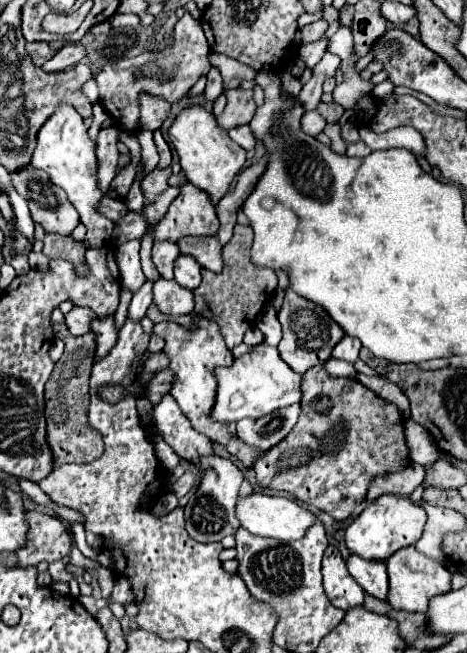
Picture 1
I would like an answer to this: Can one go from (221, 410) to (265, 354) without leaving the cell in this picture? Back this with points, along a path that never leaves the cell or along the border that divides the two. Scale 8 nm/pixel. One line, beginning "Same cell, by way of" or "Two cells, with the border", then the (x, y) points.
Same cell, by way of (225, 399)

